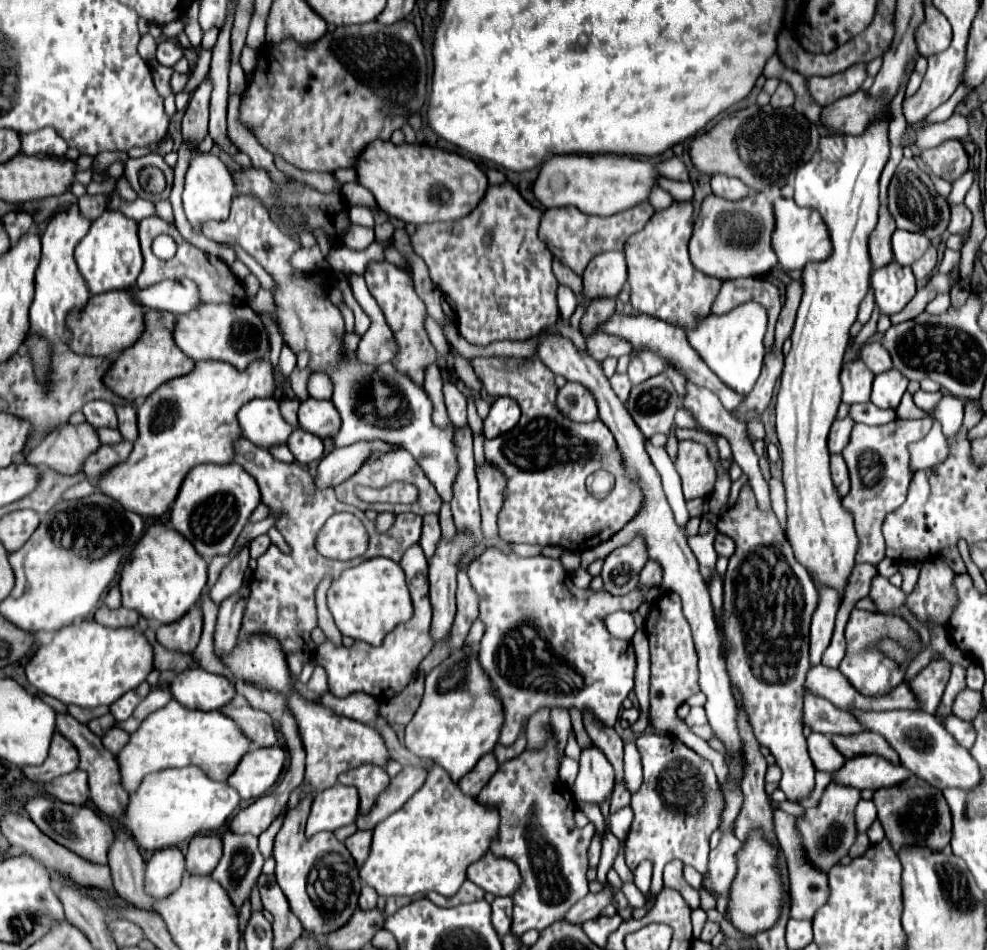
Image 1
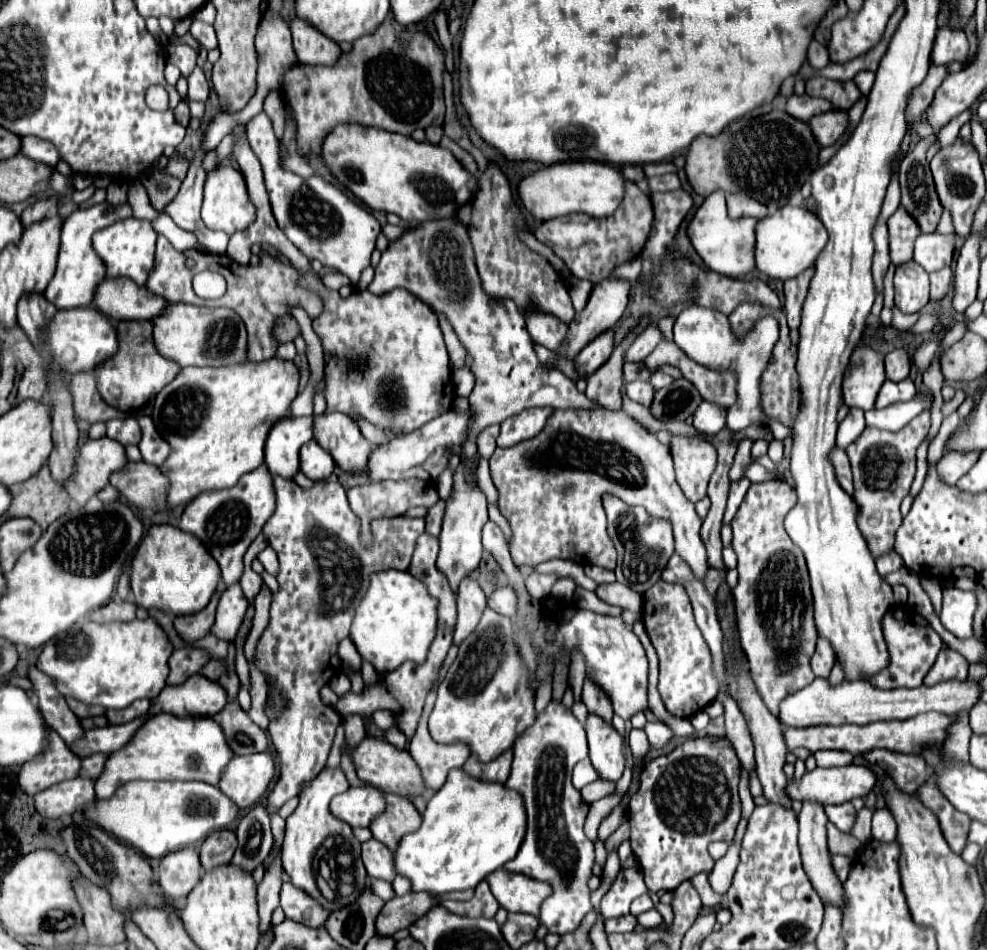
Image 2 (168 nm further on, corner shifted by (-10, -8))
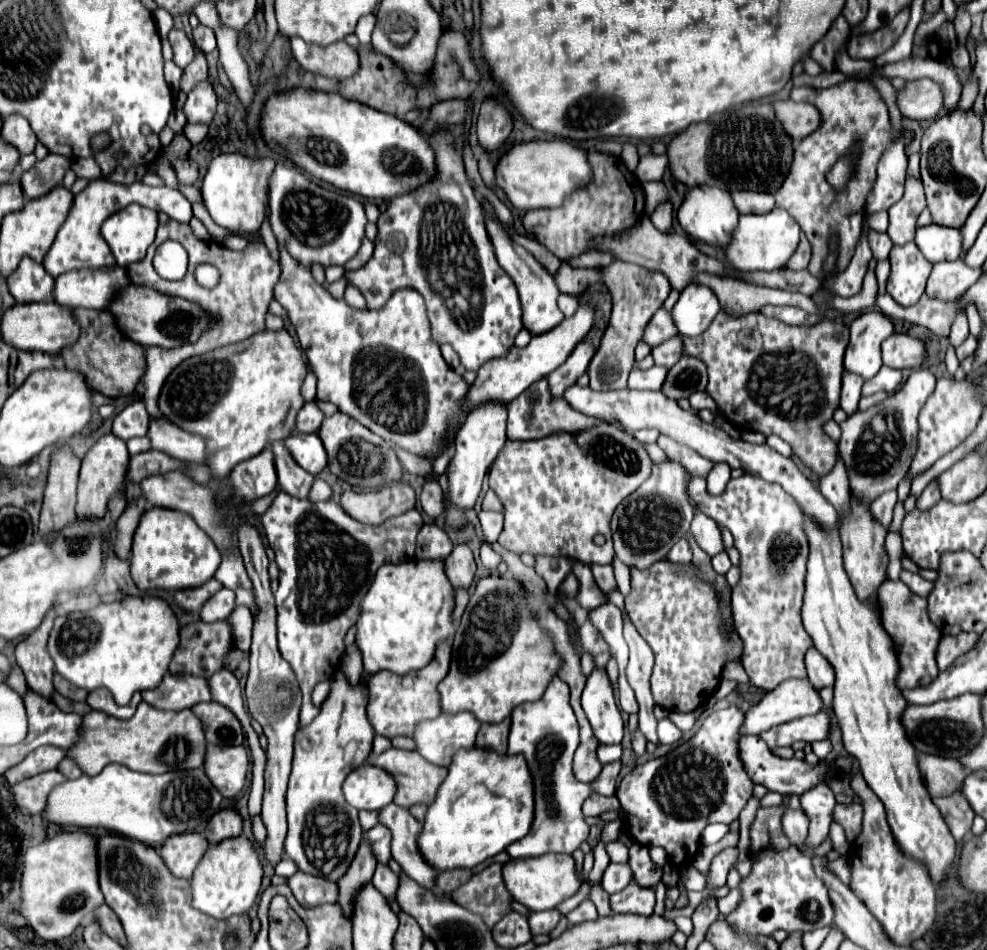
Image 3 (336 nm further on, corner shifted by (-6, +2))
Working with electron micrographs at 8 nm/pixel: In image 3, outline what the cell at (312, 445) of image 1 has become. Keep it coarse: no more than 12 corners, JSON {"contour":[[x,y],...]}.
{"contour":[[297,432],[285,440],[293,460],[313,476],[327,466],[317,434]]}

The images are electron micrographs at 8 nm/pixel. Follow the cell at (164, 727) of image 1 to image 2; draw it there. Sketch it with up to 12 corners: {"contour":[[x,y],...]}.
{"contour":[[153,714],[95,782],[217,786],[233,750],[213,718]]}

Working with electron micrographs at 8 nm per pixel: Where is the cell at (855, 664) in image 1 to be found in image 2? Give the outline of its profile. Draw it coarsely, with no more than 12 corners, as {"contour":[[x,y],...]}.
{"contour":[[915,608],[883,618],[889,666],[865,678],[885,690],[921,686],[943,646]]}

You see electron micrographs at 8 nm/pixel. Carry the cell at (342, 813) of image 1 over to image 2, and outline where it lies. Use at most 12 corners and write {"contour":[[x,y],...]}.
{"contour":[[349,788],[331,814],[351,828],[369,826],[385,808],[377,788]]}

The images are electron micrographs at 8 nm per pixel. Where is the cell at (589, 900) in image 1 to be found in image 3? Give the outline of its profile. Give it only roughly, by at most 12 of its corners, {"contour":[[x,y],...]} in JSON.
{"contour":[[611,862],[603,874],[609,894],[629,884],[629,866]]}

